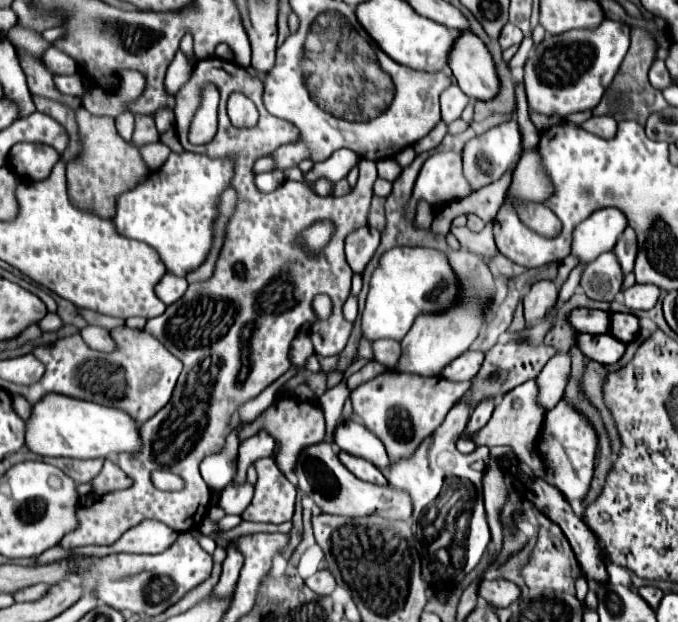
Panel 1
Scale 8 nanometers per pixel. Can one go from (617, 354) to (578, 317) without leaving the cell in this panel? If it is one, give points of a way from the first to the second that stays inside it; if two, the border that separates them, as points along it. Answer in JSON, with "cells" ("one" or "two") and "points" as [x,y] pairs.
{"cells":"two","points":[[580,333],[594,335],[607,335],[611,333]]}

